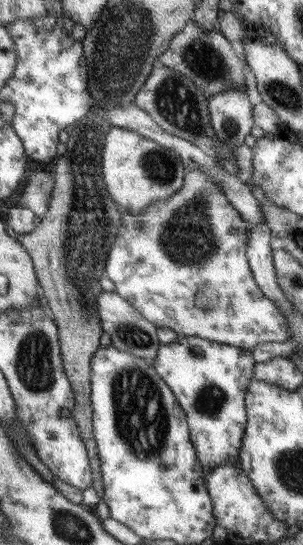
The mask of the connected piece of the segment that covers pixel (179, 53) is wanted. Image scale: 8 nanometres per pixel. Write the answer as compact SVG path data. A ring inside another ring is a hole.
M191 20L180 32L172 37L167 49L157 58L166 68L177 72L182 77L194 82L194 85L202 91L204 99L210 99L215 95L220 95L230 89L242 89L248 87L252 89L257 87L257 79L253 71L247 65L238 50L234 50L231 42L220 32L220 30L202 30L198 28L197 23Z

